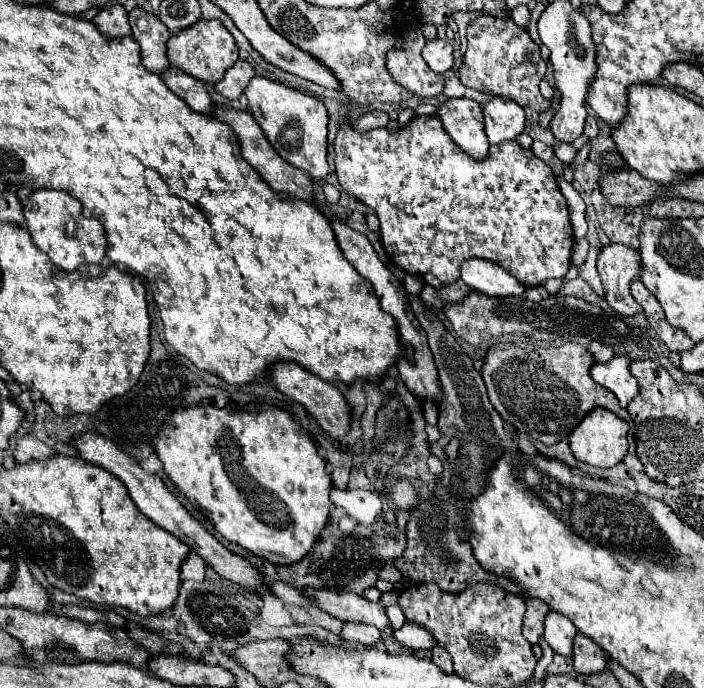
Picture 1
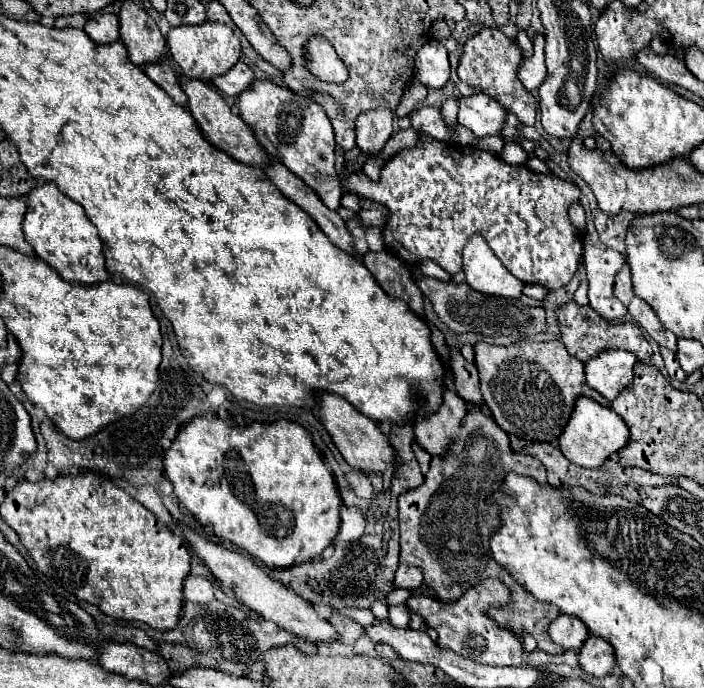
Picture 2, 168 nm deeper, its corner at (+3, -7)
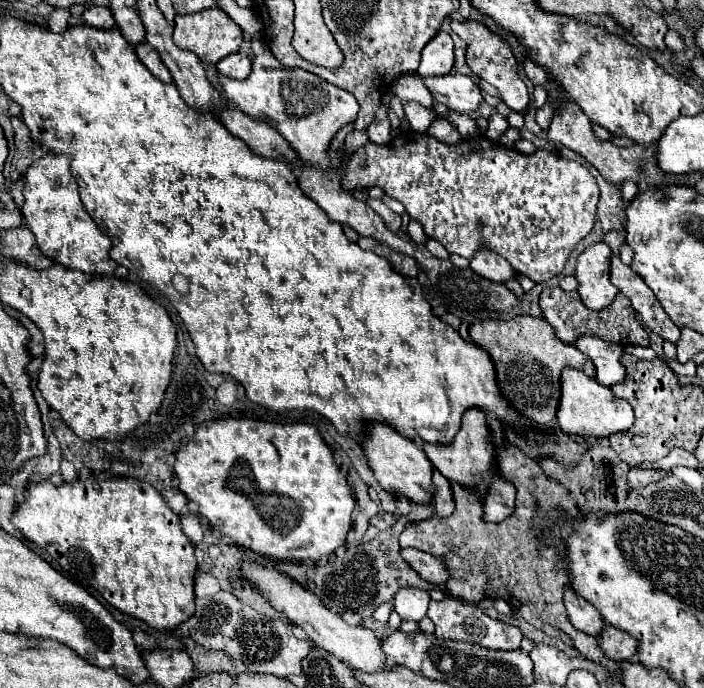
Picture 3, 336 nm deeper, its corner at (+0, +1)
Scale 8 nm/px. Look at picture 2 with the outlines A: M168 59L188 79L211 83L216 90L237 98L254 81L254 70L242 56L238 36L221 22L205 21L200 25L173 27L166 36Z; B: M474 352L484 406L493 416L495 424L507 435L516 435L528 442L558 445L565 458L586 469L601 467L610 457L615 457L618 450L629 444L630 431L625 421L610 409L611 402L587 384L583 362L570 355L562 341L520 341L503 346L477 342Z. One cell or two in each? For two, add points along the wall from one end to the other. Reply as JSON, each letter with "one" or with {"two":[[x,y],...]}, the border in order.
{"A":{"two":[[242,59],[240,58],[211,83]]},"B":{"two":[[609,406],[600,404],[593,398],[581,396],[575,402],[557,444]]}}

